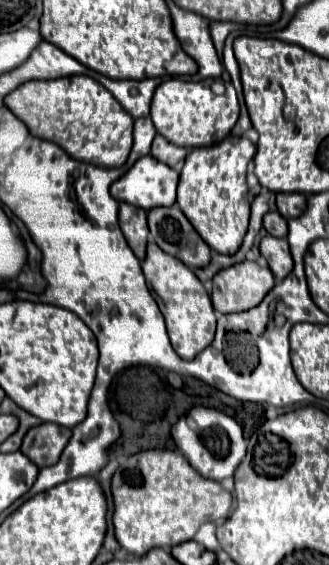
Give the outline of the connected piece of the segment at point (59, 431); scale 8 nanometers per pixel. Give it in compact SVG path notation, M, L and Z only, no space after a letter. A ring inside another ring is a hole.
M40 424L26 432L20 452L26 454L38 468L58 462L72 432L60 424Z

